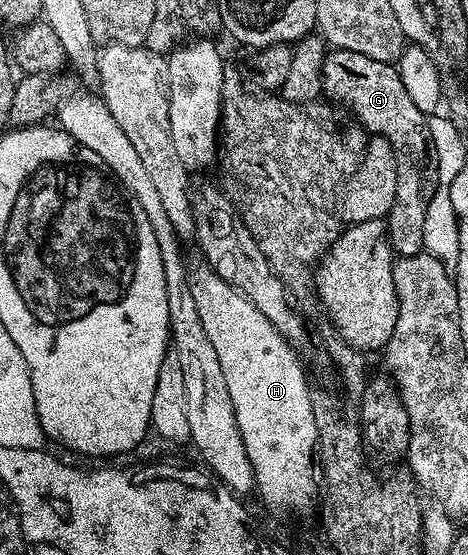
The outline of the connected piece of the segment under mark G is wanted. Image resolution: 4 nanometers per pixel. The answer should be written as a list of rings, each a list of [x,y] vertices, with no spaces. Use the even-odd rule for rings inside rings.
[[[331,49],[323,60],[322,89],[325,97],[331,103],[341,104],[345,107],[365,131],[371,135],[382,135],[391,142],[395,154],[396,194],[395,202],[392,204],[389,214],[384,218],[390,235],[390,245],[394,247],[395,255],[405,258],[413,254],[423,253],[424,212],[428,208],[428,200],[434,191],[434,186],[430,184],[438,181],[438,157],[436,157],[436,148],[432,144],[427,111],[416,108],[416,100],[411,100],[408,97],[408,88],[404,84],[404,80],[400,80],[397,65],[372,60],[372,56],[360,56],[360,52]]]

